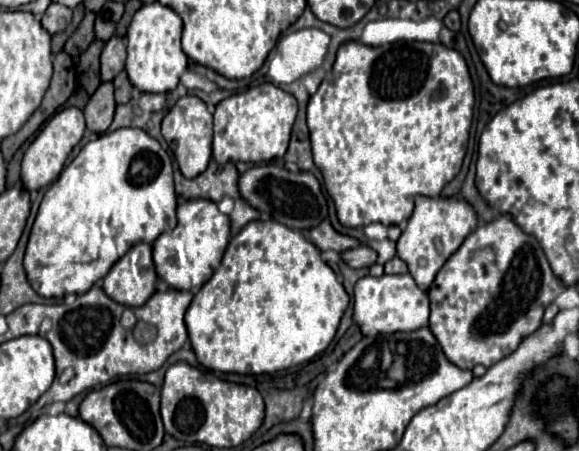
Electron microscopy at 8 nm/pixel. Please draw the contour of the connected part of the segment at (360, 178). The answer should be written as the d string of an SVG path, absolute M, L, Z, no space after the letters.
M356 40L342 44L338 48L332 72L322 80L318 92L308 102L308 128L312 134L314 164L322 170L326 190L332 196L336 210L338 210L338 220L350 228L368 226L372 222L382 222L386 226L402 224L412 216L416 196L440 196L442 188L462 168L462 160L464 160L466 144L468 144L468 132L470 132L470 124L472 124L472 110L474 110L474 86L472 86L472 78L470 78L466 60L458 50L446 48L438 42L398 42L398 44L378 46L378 48L366 46Z

